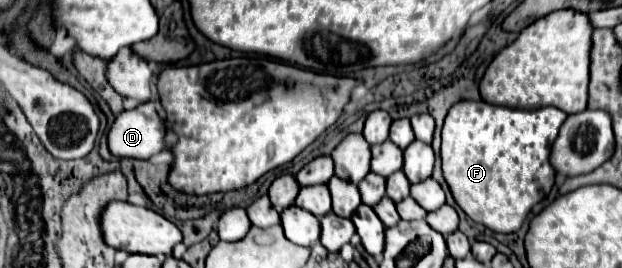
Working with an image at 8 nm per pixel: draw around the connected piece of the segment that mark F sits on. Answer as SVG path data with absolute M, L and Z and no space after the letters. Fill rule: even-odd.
M465 100L451 106L443 124L441 160L443 176L451 188L451 194L459 208L475 222L491 228L493 232L509 234L517 232L531 208L541 202L555 184L555 168L549 162L551 146L557 138L559 126L565 122L567 114L559 108L545 106L535 110L517 110L507 106L493 106L483 100Z

